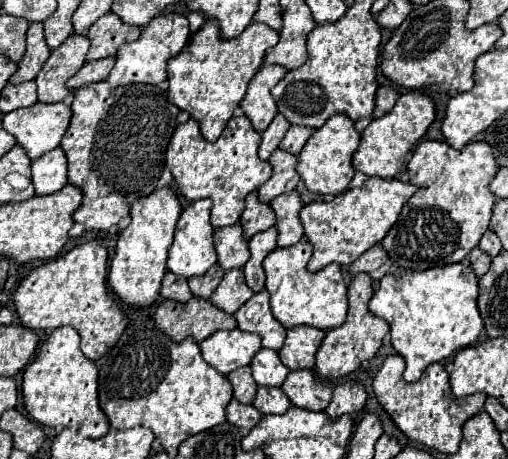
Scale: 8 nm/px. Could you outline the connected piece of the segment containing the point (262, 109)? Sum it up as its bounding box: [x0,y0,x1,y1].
[241,64,287,132]

